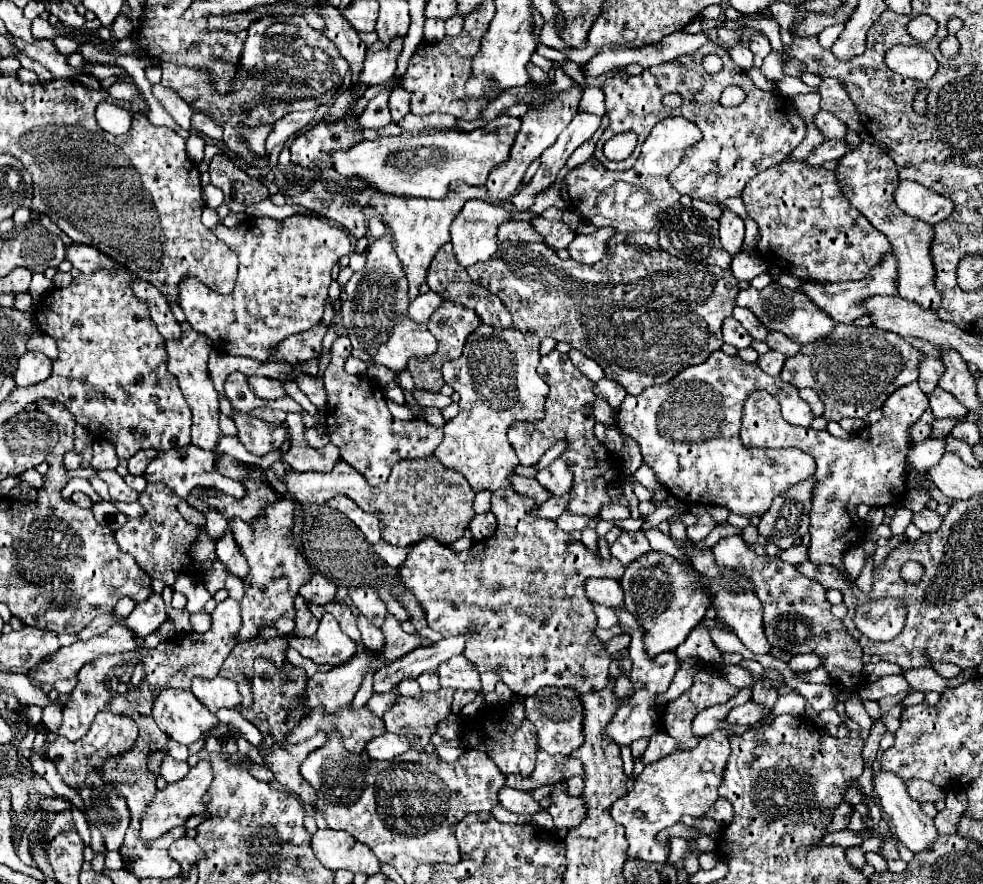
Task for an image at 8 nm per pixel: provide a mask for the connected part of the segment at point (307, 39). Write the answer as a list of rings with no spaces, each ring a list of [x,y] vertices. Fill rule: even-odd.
[[[268,15],[268,19],[256,19],[256,23],[248,27],[244,51],[236,65],[236,75],[232,77],[232,91],[226,95],[216,91],[208,71],[162,63],[162,85],[174,89],[194,111],[204,113],[222,125],[226,149],[248,165],[256,165],[260,159],[244,147],[240,133],[236,131],[240,123],[244,123],[244,127],[260,127],[264,123],[274,123],[292,111],[314,111],[320,105],[328,105],[344,85],[346,75],[348,63],[330,39],[312,29],[306,19],[298,15]]]

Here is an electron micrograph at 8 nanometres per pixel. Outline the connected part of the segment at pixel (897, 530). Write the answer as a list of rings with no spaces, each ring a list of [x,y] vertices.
[[[898,505],[898,507],[896,507],[896,515],[894,515],[894,517],[892,517],[892,521],[890,521],[892,535],[894,535],[894,537],[904,535],[906,527],[910,525],[910,519],[912,519],[912,513],[910,513],[904,505]]]

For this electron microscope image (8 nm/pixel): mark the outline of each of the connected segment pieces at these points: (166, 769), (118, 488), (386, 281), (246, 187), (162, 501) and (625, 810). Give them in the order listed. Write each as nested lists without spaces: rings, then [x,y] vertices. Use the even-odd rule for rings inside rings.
[[[166,755],[164,761],[162,761],[162,771],[160,773],[162,773],[164,781],[174,783],[174,781],[180,781],[188,771],[190,771],[190,765],[186,761],[176,761],[176,759]]]
[[[98,471],[96,473],[102,481],[106,481],[108,489],[110,489],[110,497],[136,497],[138,493],[134,489],[130,489],[124,479],[118,475],[118,471]]]
[[[376,239],[368,249],[370,257],[364,271],[354,273],[344,285],[348,301],[342,305],[344,325],[354,349],[366,351],[376,363],[392,369],[404,371],[410,359],[428,359],[438,343],[426,325],[414,325],[408,317],[408,283],[402,271],[400,259],[394,253],[392,239]]]
[[[224,153],[214,155],[210,163],[210,183],[224,193],[224,203],[230,211],[246,211],[248,205],[268,199],[268,189],[260,179],[250,177]]]
[[[148,483],[146,489],[140,493],[138,501],[144,509],[144,517],[140,517],[140,519],[128,517],[128,521],[118,531],[114,531],[120,551],[132,555],[136,559],[136,563],[144,571],[148,571],[148,575],[152,579],[160,579],[168,587],[174,587],[178,573],[186,573],[196,579],[202,579],[204,587],[212,595],[218,589],[224,589],[224,579],[230,573],[224,567],[224,563],[218,561],[218,557],[216,557],[214,549],[216,549],[218,539],[210,537],[206,527],[202,529],[198,525],[192,525],[180,515],[180,511],[178,511],[180,497],[176,497],[172,487],[164,487],[164,483]],[[206,563],[210,563],[210,571],[202,569]]]
[[[714,731],[702,737],[694,749],[674,751],[644,767],[644,771],[636,777],[632,789],[612,805],[614,821],[626,827],[630,843],[628,857],[654,863],[664,863],[668,859],[670,849],[656,841],[656,833],[678,823],[682,815],[702,817],[706,809],[718,799],[718,787],[722,783],[724,767],[730,755],[728,739],[732,735],[734,731]],[[636,809],[644,813],[642,819],[634,815]]]

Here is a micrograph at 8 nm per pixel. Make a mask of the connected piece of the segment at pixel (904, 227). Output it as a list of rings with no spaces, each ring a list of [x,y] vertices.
[[[862,141],[854,151],[848,151],[842,159],[840,159],[840,167],[838,167],[838,179],[842,185],[844,195],[850,199],[850,203],[862,213],[866,215],[866,219],[878,229],[882,231],[888,241],[892,243],[892,253],[898,259],[898,291],[902,299],[908,299],[912,303],[918,303],[920,307],[924,307],[924,311],[932,311],[936,313],[940,307],[940,291],[936,291],[936,273],[932,267],[932,225],[920,221],[920,219],[912,219],[910,215],[906,215],[904,211],[900,211],[900,207],[896,207],[896,201],[892,199],[894,191],[896,191],[896,183],[900,183],[898,171],[894,161],[878,147],[872,145],[868,141]]]

